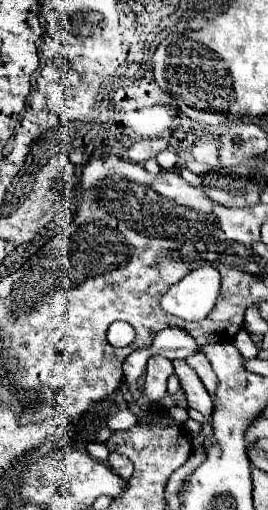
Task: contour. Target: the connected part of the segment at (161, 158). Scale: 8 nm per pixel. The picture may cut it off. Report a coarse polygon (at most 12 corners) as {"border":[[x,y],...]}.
{"border":[[169,149],[161,151],[157,163],[163,169],[173,169],[179,161]]}

